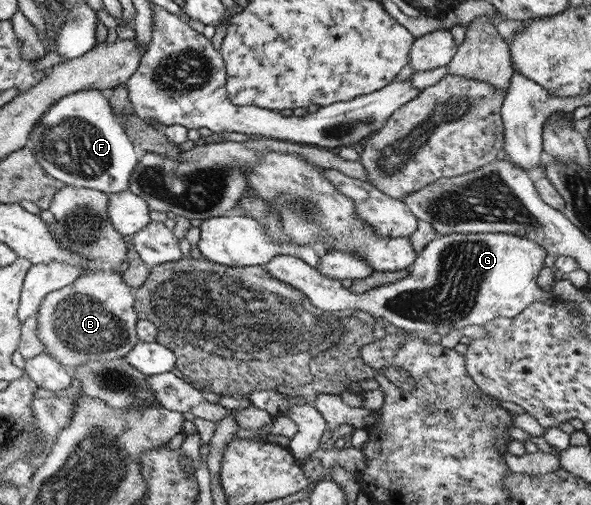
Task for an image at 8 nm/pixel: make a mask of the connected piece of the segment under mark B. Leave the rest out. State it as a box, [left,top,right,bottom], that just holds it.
[37,186,141,371]

